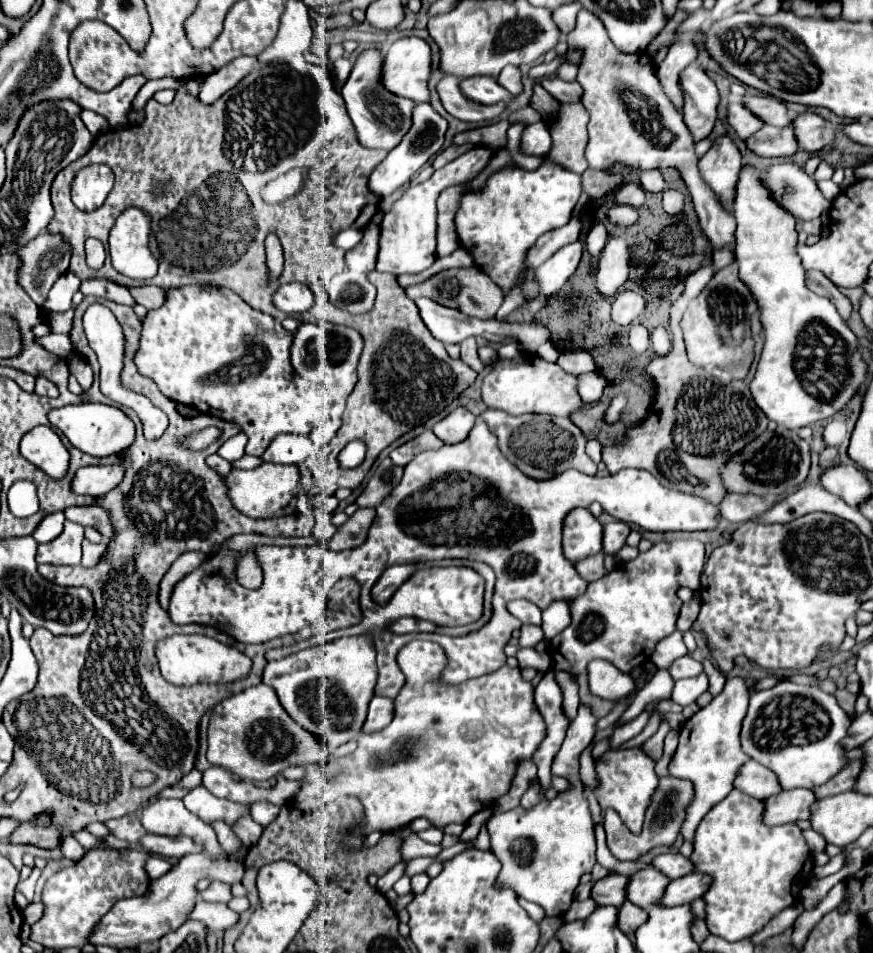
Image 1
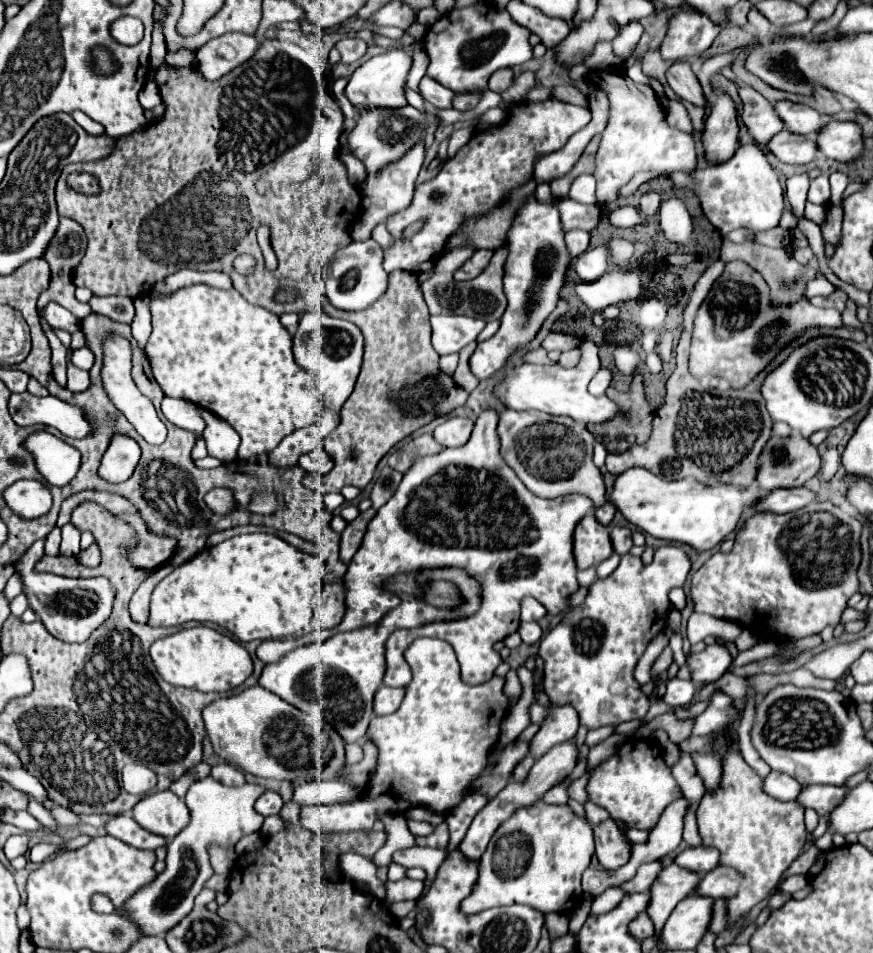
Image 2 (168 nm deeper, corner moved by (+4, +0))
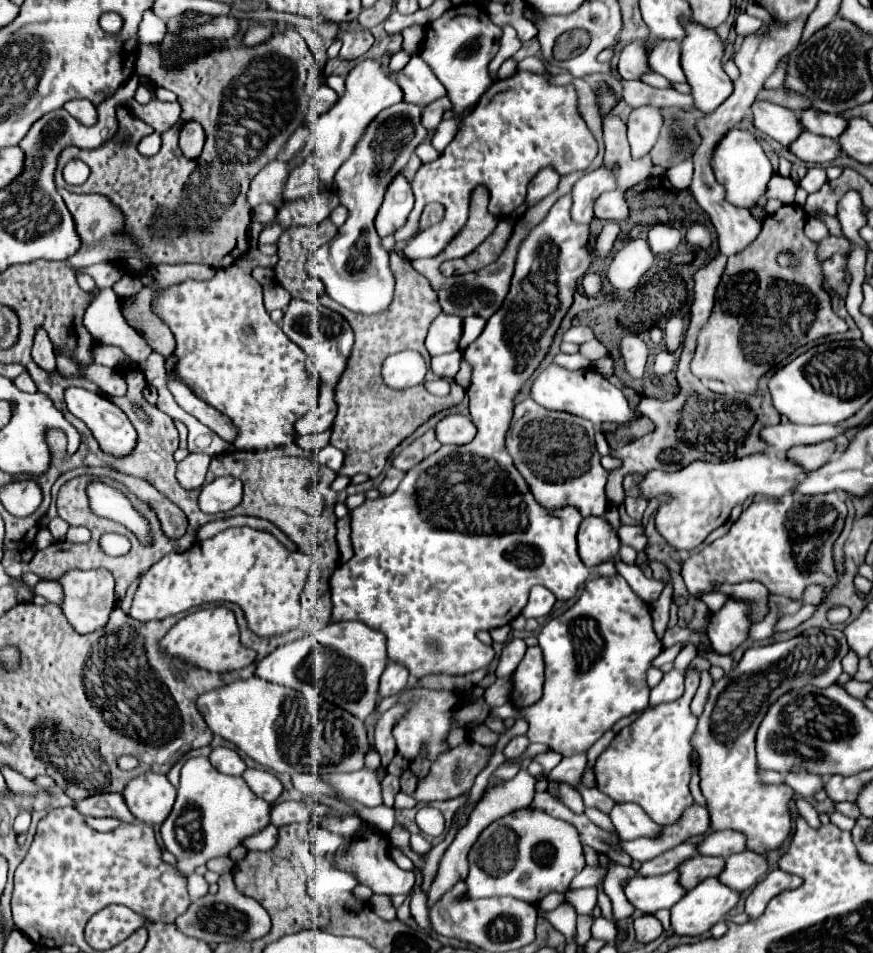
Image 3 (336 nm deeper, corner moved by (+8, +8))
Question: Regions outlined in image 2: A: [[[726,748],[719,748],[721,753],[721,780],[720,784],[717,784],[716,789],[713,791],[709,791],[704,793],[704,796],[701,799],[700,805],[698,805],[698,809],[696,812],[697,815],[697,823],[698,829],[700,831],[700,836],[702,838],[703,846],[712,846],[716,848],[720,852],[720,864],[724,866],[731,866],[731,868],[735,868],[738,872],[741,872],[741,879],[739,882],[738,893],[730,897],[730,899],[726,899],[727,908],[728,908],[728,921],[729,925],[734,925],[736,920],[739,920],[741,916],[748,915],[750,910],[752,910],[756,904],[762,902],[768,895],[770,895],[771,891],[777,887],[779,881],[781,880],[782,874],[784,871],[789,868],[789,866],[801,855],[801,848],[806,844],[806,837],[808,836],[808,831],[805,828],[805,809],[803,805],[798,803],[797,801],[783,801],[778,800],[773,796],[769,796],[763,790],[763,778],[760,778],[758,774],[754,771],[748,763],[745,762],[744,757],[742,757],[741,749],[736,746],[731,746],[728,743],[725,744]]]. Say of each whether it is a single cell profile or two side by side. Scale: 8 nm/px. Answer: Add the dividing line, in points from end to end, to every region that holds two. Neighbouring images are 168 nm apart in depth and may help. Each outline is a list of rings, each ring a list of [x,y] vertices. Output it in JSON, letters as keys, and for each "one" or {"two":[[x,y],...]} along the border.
{"A":"one"}

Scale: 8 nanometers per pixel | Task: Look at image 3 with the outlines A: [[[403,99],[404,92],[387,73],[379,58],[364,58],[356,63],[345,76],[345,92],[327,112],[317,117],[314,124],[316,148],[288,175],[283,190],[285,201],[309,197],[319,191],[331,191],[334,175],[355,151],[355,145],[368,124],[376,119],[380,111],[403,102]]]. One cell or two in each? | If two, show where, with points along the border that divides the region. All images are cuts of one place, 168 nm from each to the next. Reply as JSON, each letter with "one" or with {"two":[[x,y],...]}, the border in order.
{"A":"one"}

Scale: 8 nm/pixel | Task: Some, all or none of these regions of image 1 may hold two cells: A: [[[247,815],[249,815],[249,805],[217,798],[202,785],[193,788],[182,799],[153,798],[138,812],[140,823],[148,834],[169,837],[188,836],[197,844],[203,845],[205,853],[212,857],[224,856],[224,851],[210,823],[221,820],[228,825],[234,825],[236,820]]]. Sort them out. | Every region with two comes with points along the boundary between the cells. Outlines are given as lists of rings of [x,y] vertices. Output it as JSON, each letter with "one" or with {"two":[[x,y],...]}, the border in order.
{"A":{"two":[[181,799],[182,803],[193,814],[200,816],[209,823]]}}

